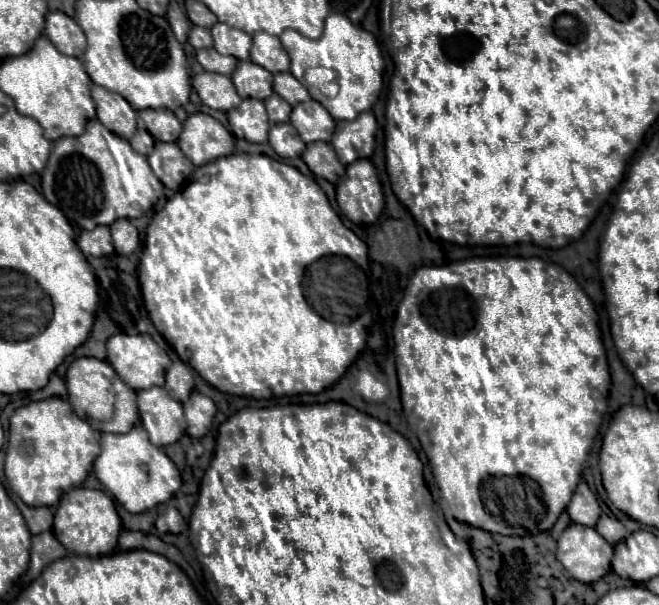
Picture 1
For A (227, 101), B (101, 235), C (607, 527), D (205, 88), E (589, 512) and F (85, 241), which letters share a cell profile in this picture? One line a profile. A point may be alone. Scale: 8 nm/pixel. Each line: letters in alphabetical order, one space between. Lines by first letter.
A D
B F
C
E

